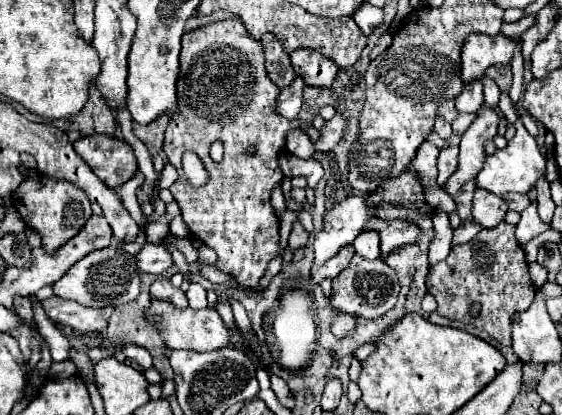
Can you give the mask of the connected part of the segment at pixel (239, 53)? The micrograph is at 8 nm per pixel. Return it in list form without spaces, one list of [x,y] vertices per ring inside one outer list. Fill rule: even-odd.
[[[224,20],[214,22],[182,36],[182,52],[180,52],[180,76],[178,76],[178,112],[172,114],[172,120],[166,128],[164,138],[164,154],[168,162],[178,170],[180,178],[174,182],[170,192],[174,194],[182,218],[190,230],[190,238],[206,244],[218,254],[218,268],[222,272],[232,274],[242,286],[256,286],[264,274],[268,264],[280,254],[280,222],[276,210],[270,200],[270,192],[282,182],[284,172],[278,166],[280,154],[286,150],[288,132],[302,126],[302,122],[288,120],[276,112],[276,100],[280,88],[268,78],[266,60],[262,42],[252,38],[240,20]],[[214,142],[224,144],[222,162],[214,164],[208,150]],[[182,152],[196,152],[206,170],[210,172],[210,180],[202,188],[192,188],[188,184],[186,174],[182,172]]]

